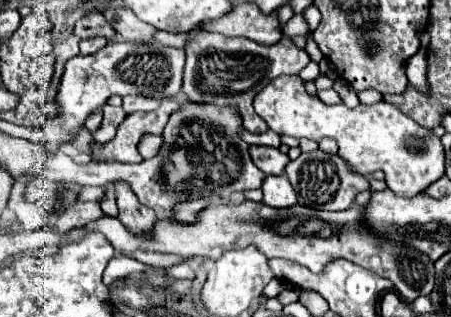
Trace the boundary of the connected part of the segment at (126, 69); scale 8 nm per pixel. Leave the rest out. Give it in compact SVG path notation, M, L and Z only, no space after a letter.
M116 41L112 47L104 47L92 55L76 55L66 61L66 71L58 85L56 105L62 113L56 117L48 117L44 121L44 151L46 155L56 155L60 145L70 143L84 121L92 115L92 111L106 105L112 95L146 95L162 99L164 95L176 97L182 89L182 73L184 73L184 51L176 47L162 47L162 45L148 45L136 47L128 41Z

